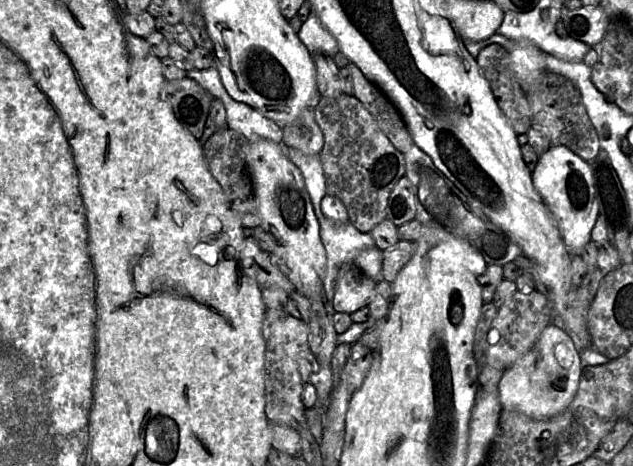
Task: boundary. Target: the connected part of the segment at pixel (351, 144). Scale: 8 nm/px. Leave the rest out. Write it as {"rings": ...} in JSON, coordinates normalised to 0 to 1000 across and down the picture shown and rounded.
{"rings":[[[510,206],[496,234],[496,249],[512,292],[504,333],[515,412],[539,429],[551,474],[567,496],[585,500],[611,466],[616,414],[640,376],[638,333],[621,313],[583,238],[559,206]]]}

